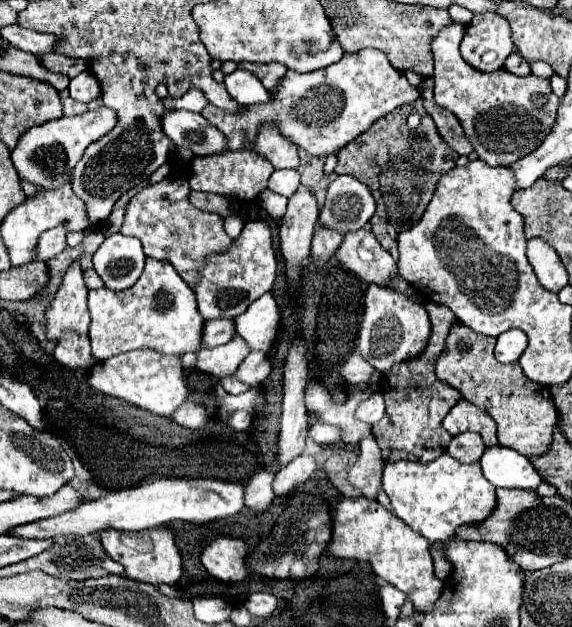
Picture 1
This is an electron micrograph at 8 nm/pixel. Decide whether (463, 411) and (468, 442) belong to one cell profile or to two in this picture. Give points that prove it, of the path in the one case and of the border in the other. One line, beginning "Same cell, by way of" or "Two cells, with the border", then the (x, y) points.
Two cells, with the border (453, 437), (456, 436), (456, 434), (461, 434), (464, 432), (473, 432), (479, 434), (479, 437), (482, 437), (485, 447)

